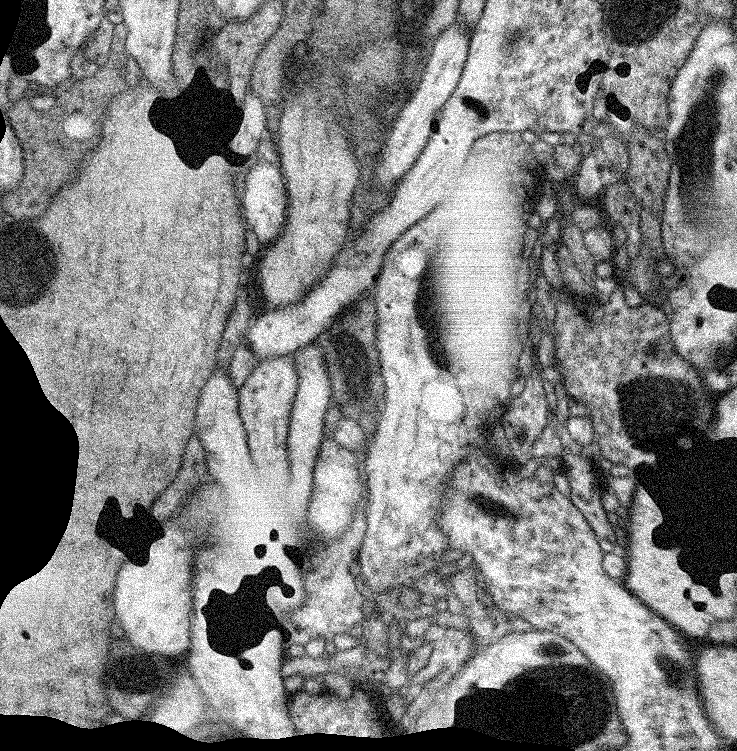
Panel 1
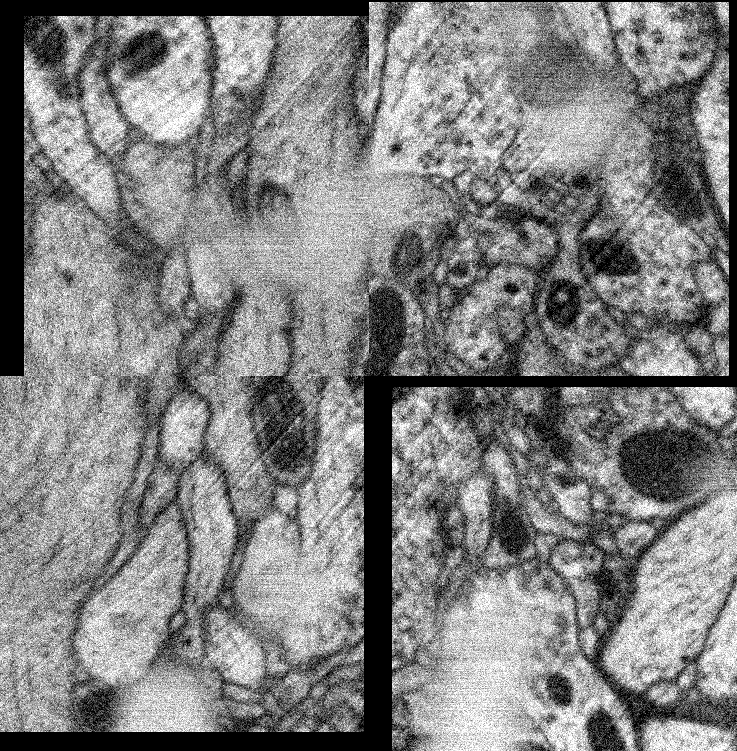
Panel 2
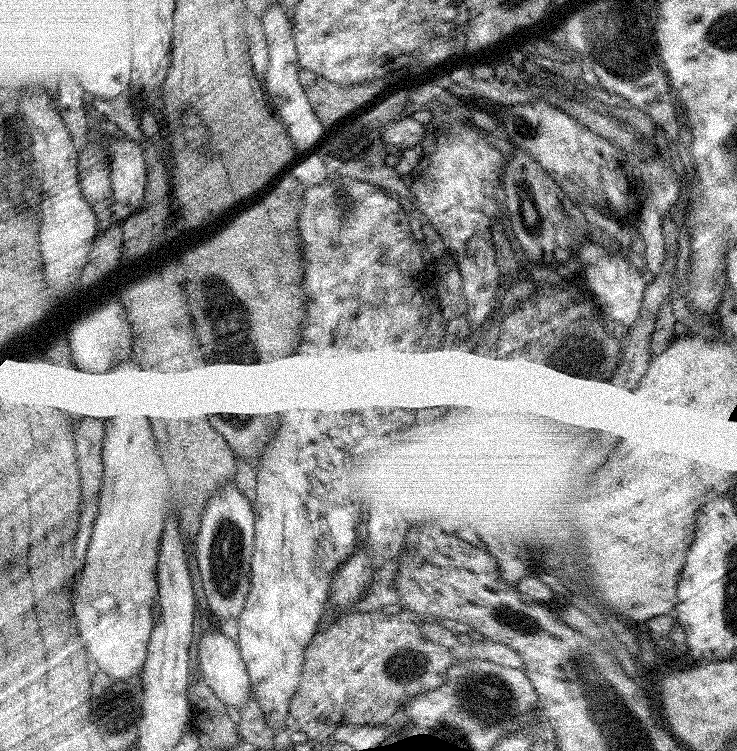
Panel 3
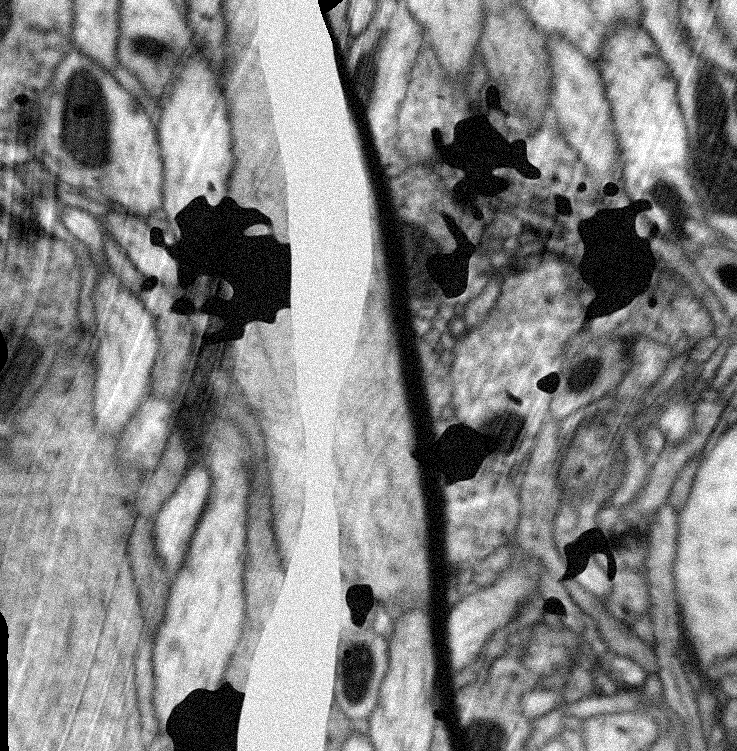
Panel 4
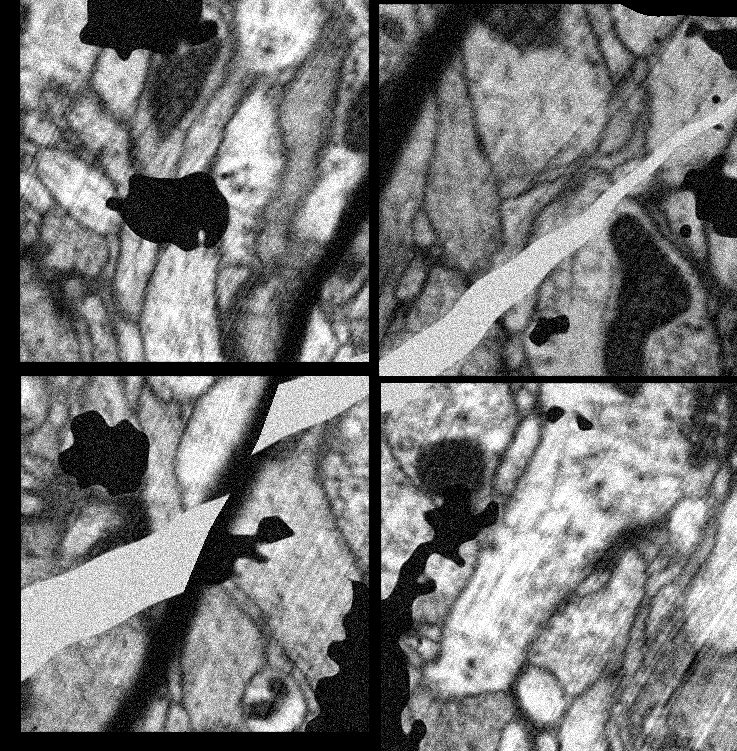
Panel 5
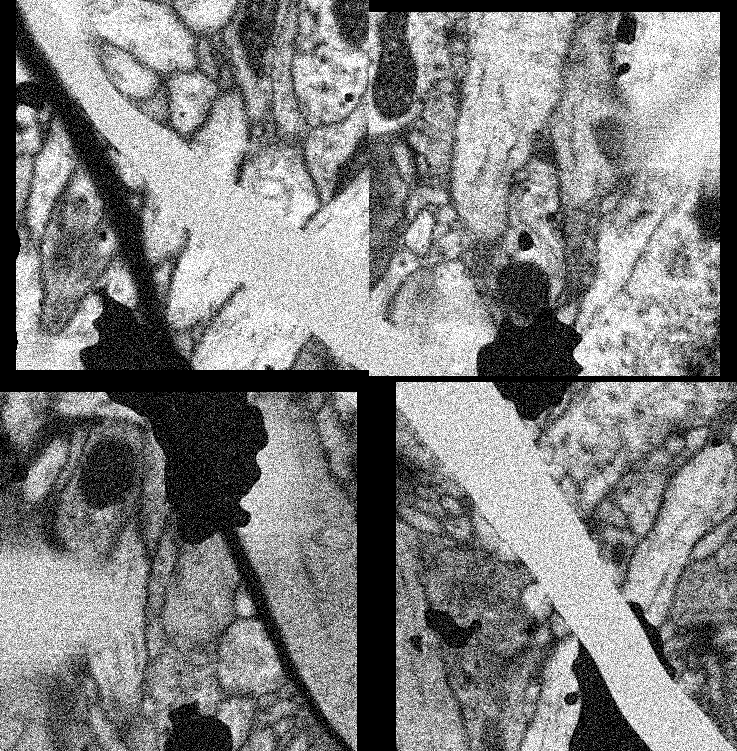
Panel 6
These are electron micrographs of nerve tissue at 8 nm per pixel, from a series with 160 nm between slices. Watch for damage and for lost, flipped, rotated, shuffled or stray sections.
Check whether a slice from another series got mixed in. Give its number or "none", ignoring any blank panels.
none

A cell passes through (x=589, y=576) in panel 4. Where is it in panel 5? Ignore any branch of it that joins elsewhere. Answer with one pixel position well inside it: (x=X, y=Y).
(x=537, y=692)

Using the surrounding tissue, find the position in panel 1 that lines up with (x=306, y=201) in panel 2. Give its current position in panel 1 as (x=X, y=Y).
(x=362, y=107)

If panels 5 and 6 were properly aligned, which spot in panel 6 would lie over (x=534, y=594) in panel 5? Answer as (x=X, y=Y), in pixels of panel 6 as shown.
(x=612, y=445)

